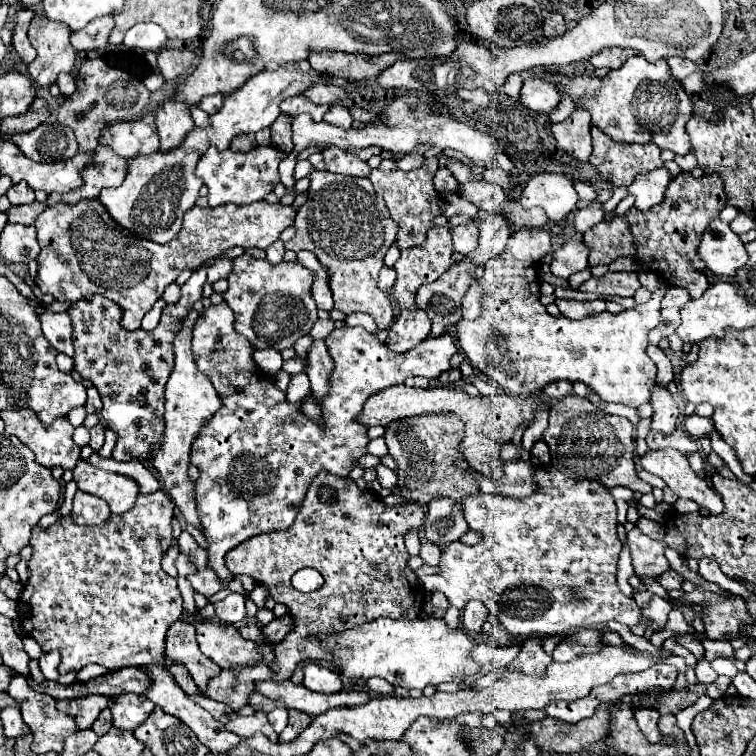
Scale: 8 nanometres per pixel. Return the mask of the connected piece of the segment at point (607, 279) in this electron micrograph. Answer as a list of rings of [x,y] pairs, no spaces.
[[[621,271],[621,273],[607,273],[605,277],[591,277],[587,279],[579,289],[597,293],[597,295],[623,295],[623,297],[633,297],[633,293],[639,289],[639,279],[637,273],[631,271]]]

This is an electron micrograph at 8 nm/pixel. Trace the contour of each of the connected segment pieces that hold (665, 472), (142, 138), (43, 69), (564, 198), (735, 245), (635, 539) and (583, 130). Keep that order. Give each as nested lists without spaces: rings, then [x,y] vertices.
[[[661,449],[661,451],[647,451],[641,457],[641,465],[645,471],[661,477],[669,489],[677,493],[677,497],[693,499],[699,507],[707,509],[711,515],[721,513],[723,497],[711,487],[707,477],[699,477],[687,457],[673,449]]]
[[[153,115],[137,121],[113,123],[101,129],[99,143],[113,149],[119,157],[135,157],[139,153],[153,153],[159,149],[159,135]]]
[[[35,15],[29,25],[29,41],[37,51],[35,61],[29,63],[29,77],[39,87],[53,85],[61,71],[69,73],[73,69],[75,51],[69,43],[69,27],[65,23]]]
[[[539,173],[533,175],[527,185],[523,187],[523,193],[519,197],[519,203],[523,209],[541,207],[551,223],[559,223],[565,219],[571,211],[577,209],[577,191],[573,189],[571,179],[565,175],[553,175],[553,173]]]
[[[719,217],[711,219],[707,231],[701,237],[697,253],[705,261],[707,269],[721,277],[733,277],[737,269],[749,263],[741,239],[731,231],[729,223]]]
[[[633,527],[627,533],[627,539],[629,539],[629,547],[631,547],[633,571],[637,575],[657,579],[661,573],[669,570],[669,563],[663,555],[663,543],[661,541],[649,539],[637,527]]]
[[[575,109],[571,117],[567,117],[561,123],[555,123],[551,127],[553,137],[557,139],[559,147],[571,153],[577,159],[587,161],[591,155],[591,135],[589,135],[589,113],[585,109]]]

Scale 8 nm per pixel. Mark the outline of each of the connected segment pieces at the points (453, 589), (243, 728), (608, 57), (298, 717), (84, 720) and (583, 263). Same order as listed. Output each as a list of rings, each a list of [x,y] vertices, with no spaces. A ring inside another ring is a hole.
[[[553,465],[537,467],[535,475],[533,475],[533,481],[535,481],[535,491],[531,495],[523,497],[523,499],[511,499],[511,497],[503,497],[503,495],[497,495],[497,493],[483,493],[483,491],[479,491],[473,497],[465,497],[465,501],[461,501],[465,519],[469,523],[469,529],[475,529],[475,531],[481,533],[481,541],[477,545],[465,545],[461,541],[449,543],[445,547],[441,563],[439,563],[441,571],[420,578],[424,590],[426,592],[443,591],[445,597],[449,599],[449,603],[453,607],[457,607],[457,609],[463,609],[465,603],[471,601],[471,599],[479,599],[481,603],[485,603],[489,613],[499,617],[499,621],[503,623],[503,627],[509,633],[521,635],[521,637],[527,637],[527,635],[533,635],[533,633],[539,633],[539,635],[567,635],[567,633],[575,633],[581,627],[603,627],[603,625],[607,625],[607,621],[613,621],[613,619],[617,619],[619,623],[623,623],[627,627],[643,623],[645,627],[651,627],[653,631],[663,629],[663,625],[655,625],[655,623],[647,621],[641,615],[641,609],[637,607],[637,603],[633,599],[625,597],[617,587],[617,573],[619,573],[617,571],[617,561],[619,561],[619,553],[621,553],[621,543],[617,539],[617,505],[615,505],[615,499],[609,497],[609,489],[603,487],[599,481],[579,481],[579,479],[565,477]]]
[[[257,711],[257,713],[253,713],[253,715],[249,715],[249,717],[237,717],[237,719],[229,721],[225,727],[227,727],[229,731],[245,737],[245,739],[253,737],[255,733],[263,733],[265,737],[269,737],[269,741],[277,741],[277,733],[275,733],[273,727],[269,725],[265,711]]]
[[[613,47],[613,49],[603,49],[601,53],[595,53],[593,59],[589,59],[589,63],[593,67],[609,67],[609,69],[617,69],[623,65],[623,61],[627,57],[635,55],[633,49],[619,49],[619,47]]]
[[[289,711],[289,725],[283,729],[283,733],[279,735],[279,741],[281,743],[289,743],[293,741],[297,735],[301,735],[307,725],[311,723],[311,717],[301,713],[301,711]]]
[[[89,695],[81,699],[59,699],[57,709],[69,713],[77,721],[77,729],[89,729],[97,715],[109,707],[109,701],[113,701],[113,697],[101,695]]]
[[[567,241],[551,253],[549,269],[555,277],[567,279],[571,273],[587,267],[587,255],[589,249],[581,241]]]

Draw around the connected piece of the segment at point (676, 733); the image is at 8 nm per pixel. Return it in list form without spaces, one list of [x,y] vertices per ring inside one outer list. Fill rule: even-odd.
[[[665,715],[661,717],[661,740],[667,737],[667,735],[673,735],[677,741],[687,741],[684,732],[677,727],[675,715]]]

